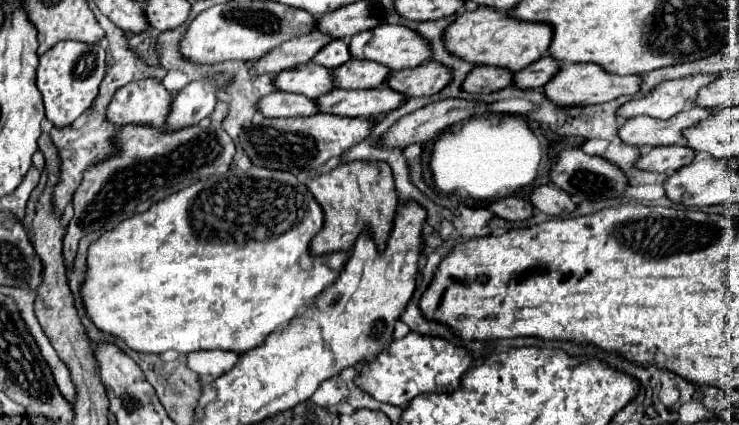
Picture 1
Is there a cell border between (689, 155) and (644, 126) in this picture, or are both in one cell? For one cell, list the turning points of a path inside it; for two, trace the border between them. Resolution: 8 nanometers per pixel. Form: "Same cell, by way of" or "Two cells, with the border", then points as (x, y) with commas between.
Two cells, with the border (645, 149), (656, 146), (673, 146), (676, 144), (684, 144)

